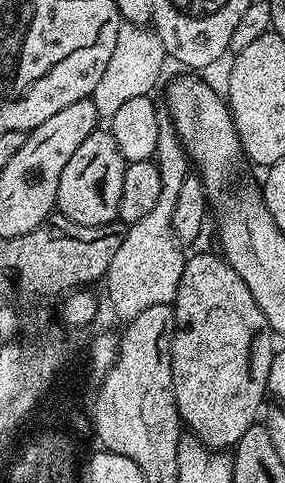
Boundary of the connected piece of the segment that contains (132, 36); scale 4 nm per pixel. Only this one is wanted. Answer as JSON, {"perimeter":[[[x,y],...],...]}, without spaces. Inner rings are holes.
{"perimeter":[[[122,22],[119,38],[115,40],[115,50],[111,52],[111,61],[107,61],[107,69],[103,69],[103,77],[99,77],[99,85],[95,85],[91,96],[98,116],[108,121],[126,101],[144,95],[152,96],[153,86],[160,81],[165,63],[167,56],[163,41],[159,41],[156,31]]]}

